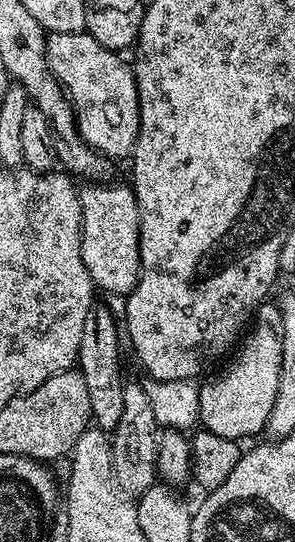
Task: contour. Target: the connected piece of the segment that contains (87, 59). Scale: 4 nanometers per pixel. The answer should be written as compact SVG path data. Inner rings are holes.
M85 30L47 36L47 68L63 86L75 109L75 127L83 141L108 158L130 157L139 134L139 95L132 65Z

